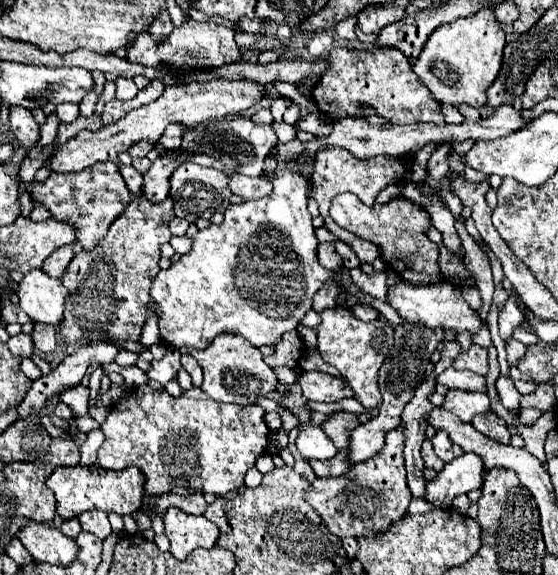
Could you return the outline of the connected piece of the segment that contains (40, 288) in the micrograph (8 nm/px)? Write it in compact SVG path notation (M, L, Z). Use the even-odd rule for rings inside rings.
M34 269L24 275L18 287L20 309L40 323L58 325L64 313L64 297L68 295L60 279L48 277L44 271Z

